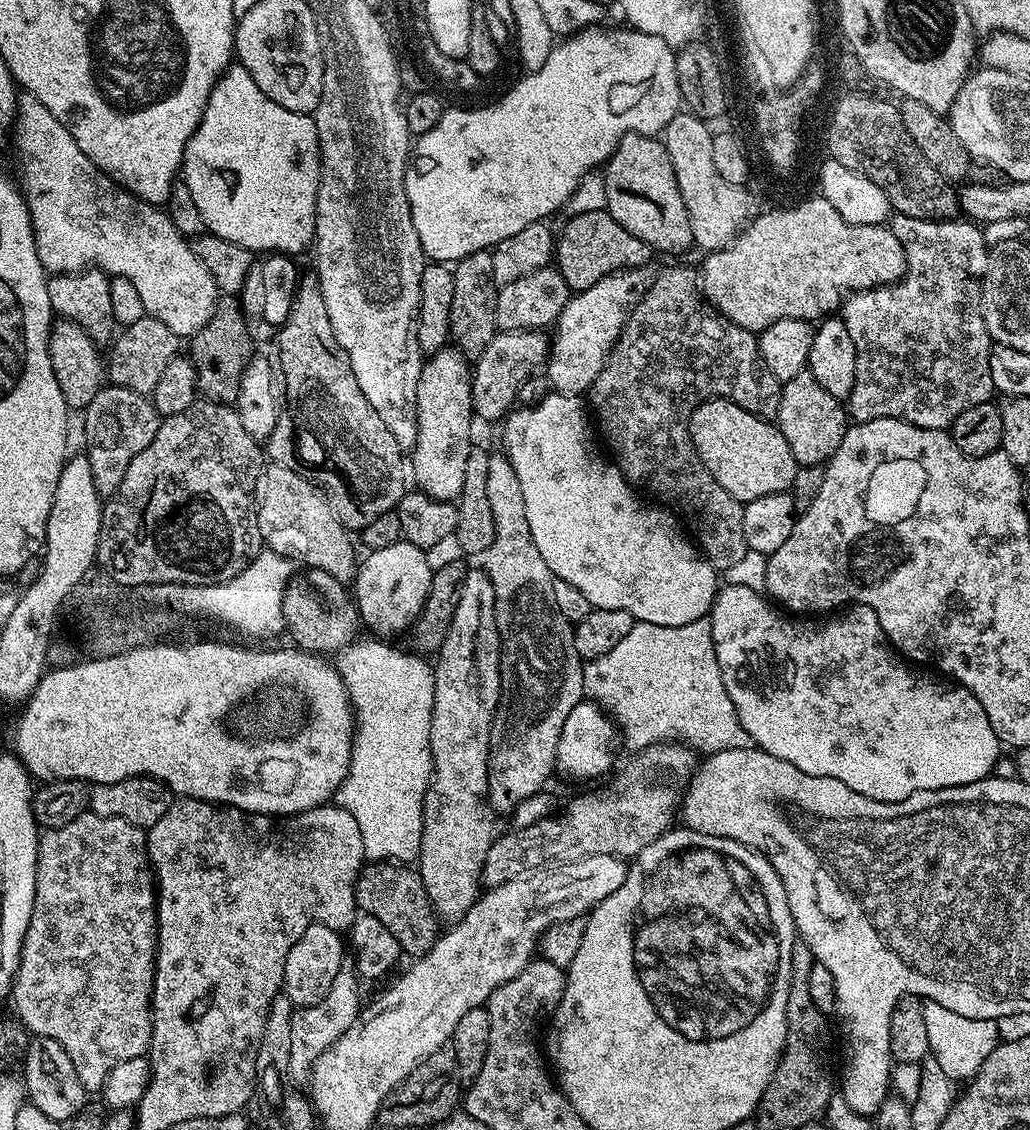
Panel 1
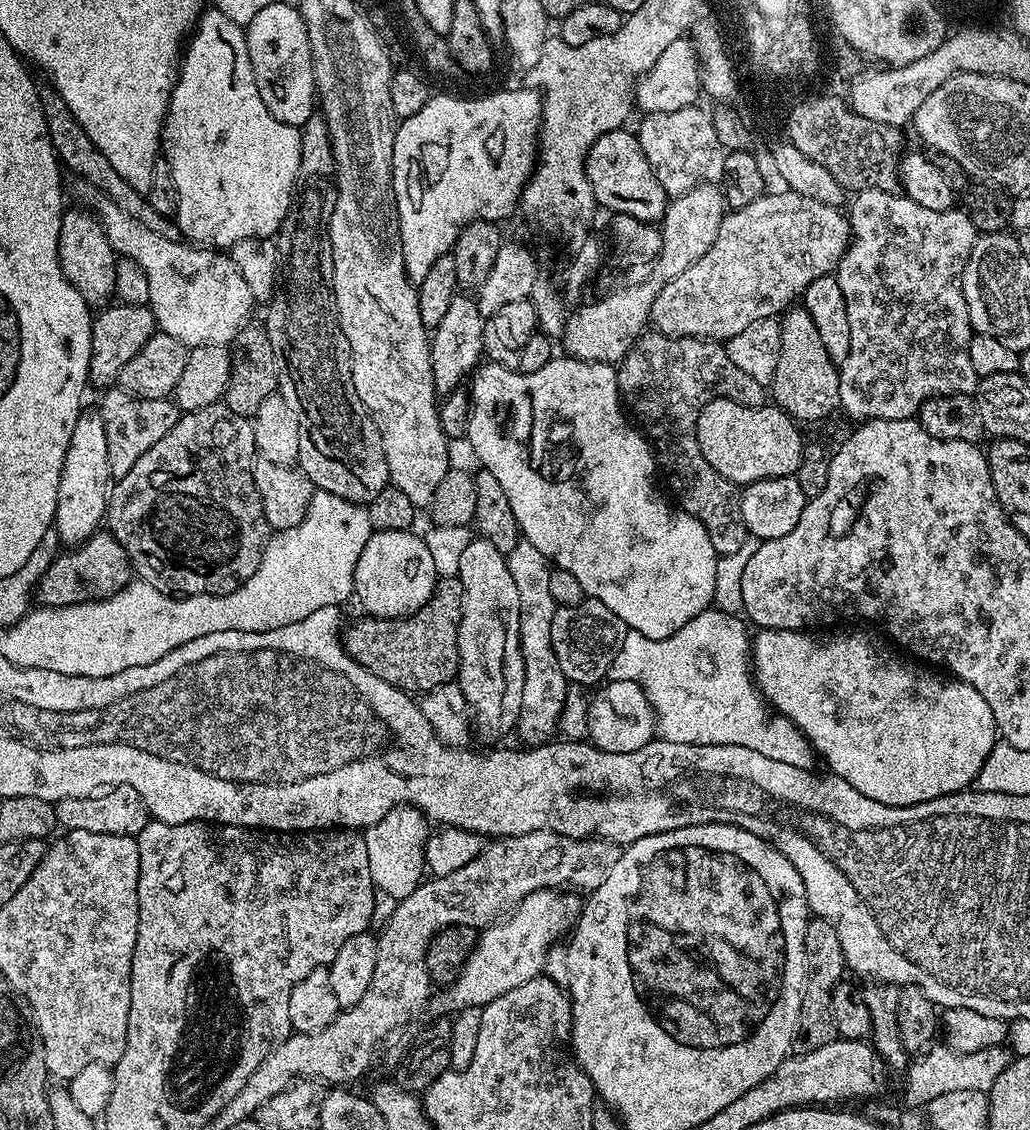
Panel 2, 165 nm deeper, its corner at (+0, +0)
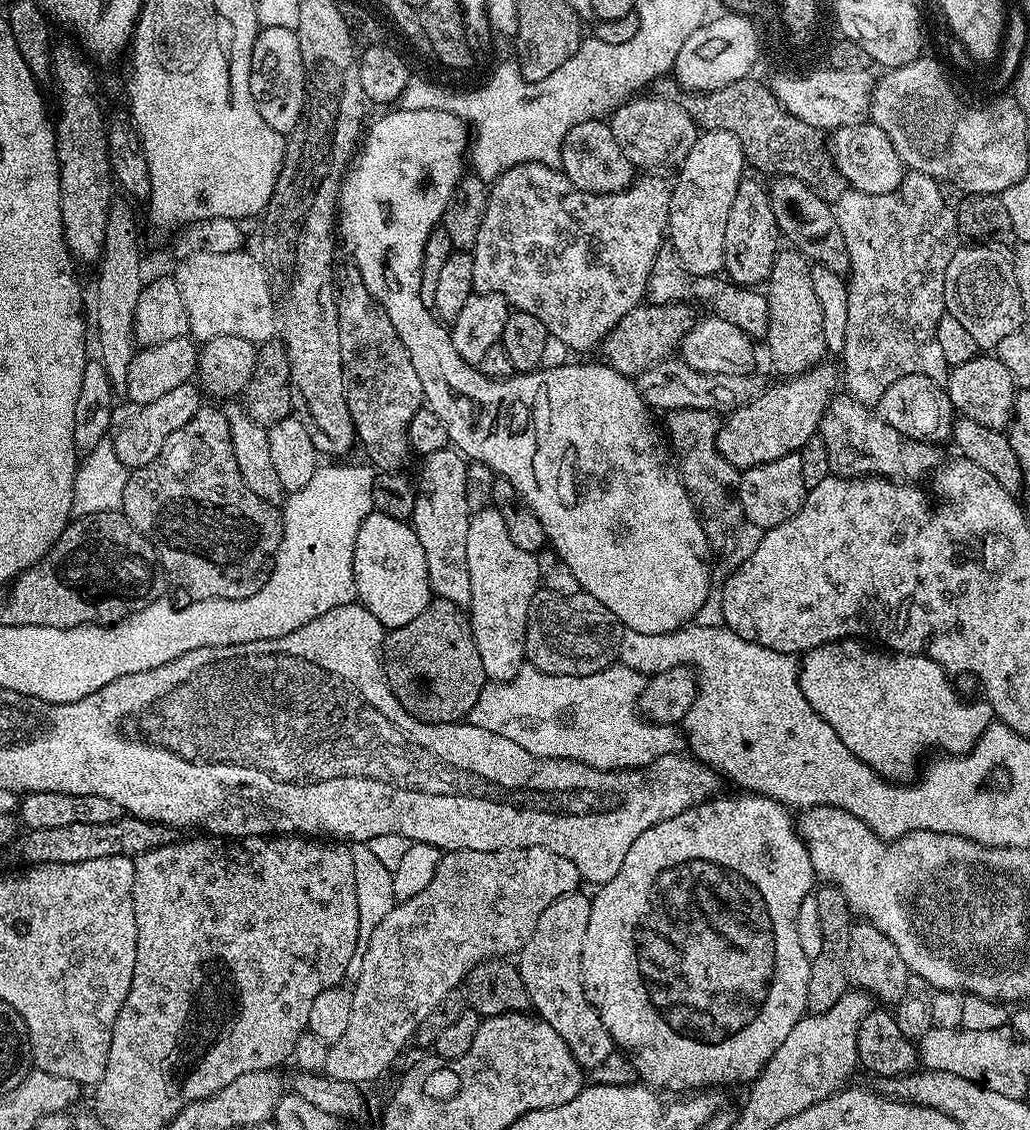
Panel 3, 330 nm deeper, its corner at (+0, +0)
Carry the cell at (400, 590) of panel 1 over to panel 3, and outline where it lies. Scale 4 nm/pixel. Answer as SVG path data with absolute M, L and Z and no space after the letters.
M373 510L364 519L362 526L358 526L352 569L354 570L356 600L363 604L366 610L370 610L374 618L378 618L378 622L385 630L401 628L414 622L414 618L418 618L418 614L422 614L422 610L426 610L426 606L434 599L426 570L426 554L422 550L422 542L418 542L418 534L412 529L411 523L398 518L390 518L390 514Z

